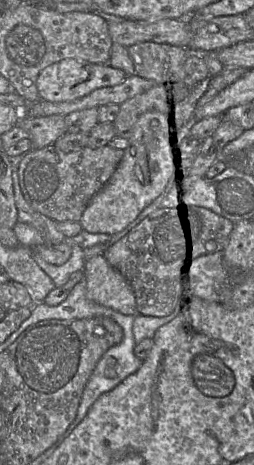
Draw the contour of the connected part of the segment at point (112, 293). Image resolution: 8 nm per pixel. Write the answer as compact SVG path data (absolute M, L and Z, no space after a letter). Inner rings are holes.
M103 255L86 260L83 273L89 299L122 314L138 315L131 285Z

